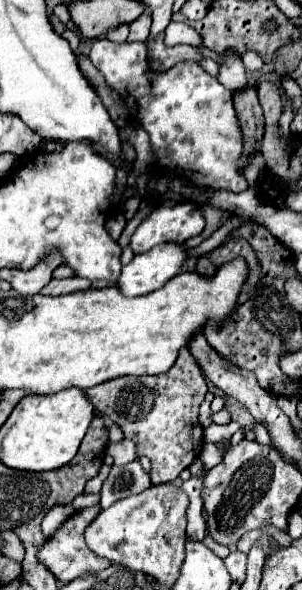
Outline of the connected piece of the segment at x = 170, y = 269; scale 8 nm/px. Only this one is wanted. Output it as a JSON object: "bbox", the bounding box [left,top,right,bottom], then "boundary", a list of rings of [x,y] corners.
{"bbox":[118,244,188,296],"boundary":[[[160,244],[154,246],[152,250],[144,252],[144,254],[136,254],[134,260],[122,268],[122,274],[118,278],[118,286],[124,292],[124,296],[144,296],[150,294],[158,288],[162,288],[168,280],[172,280],[172,276],[178,274],[178,270],[184,266],[184,262],[188,260],[188,250],[182,244]]]}

